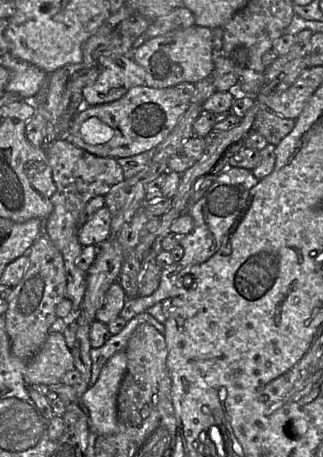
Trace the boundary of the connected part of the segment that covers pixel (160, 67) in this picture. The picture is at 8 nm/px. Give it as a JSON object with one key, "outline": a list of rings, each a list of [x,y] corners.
{"outline":[[[193,25],[185,30],[149,38],[132,51],[132,60],[145,70],[145,85],[168,88],[183,82],[196,84],[210,76],[214,69],[212,29]]]}

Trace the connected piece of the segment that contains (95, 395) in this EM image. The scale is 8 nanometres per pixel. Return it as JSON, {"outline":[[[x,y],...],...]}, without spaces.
{"outline":[[[121,350],[107,360],[96,383],[82,396],[82,402],[90,412],[90,430],[98,435],[119,432],[117,396],[126,370],[127,356]]]}

